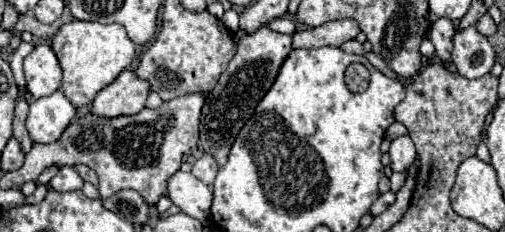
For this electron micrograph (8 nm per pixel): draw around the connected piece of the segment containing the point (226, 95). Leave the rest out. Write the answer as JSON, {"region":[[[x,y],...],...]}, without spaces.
{"region":[[[261,26],[255,32],[245,32],[239,28],[235,32],[235,42],[237,42],[237,52],[231,58],[227,70],[221,74],[217,86],[207,94],[207,102],[203,104],[201,126],[199,126],[201,148],[207,154],[211,154],[219,166],[227,162],[235,136],[239,134],[243,124],[251,118],[257,104],[263,100],[271,84],[275,82],[281,64],[291,52],[291,36],[273,32],[267,26]]]}

